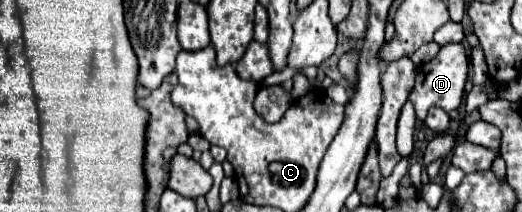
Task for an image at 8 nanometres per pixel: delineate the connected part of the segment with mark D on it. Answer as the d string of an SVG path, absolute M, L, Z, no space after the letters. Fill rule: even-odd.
M463 43L445 45L445 47L441 47L441 51L429 63L419 65L415 87L413 87L411 97L409 97L413 101L413 105L415 105L417 119L423 121L431 107L441 107L447 113L457 111L461 107L461 103L463 103L467 77L469 77L469 57L467 57L467 51L465 51Z

